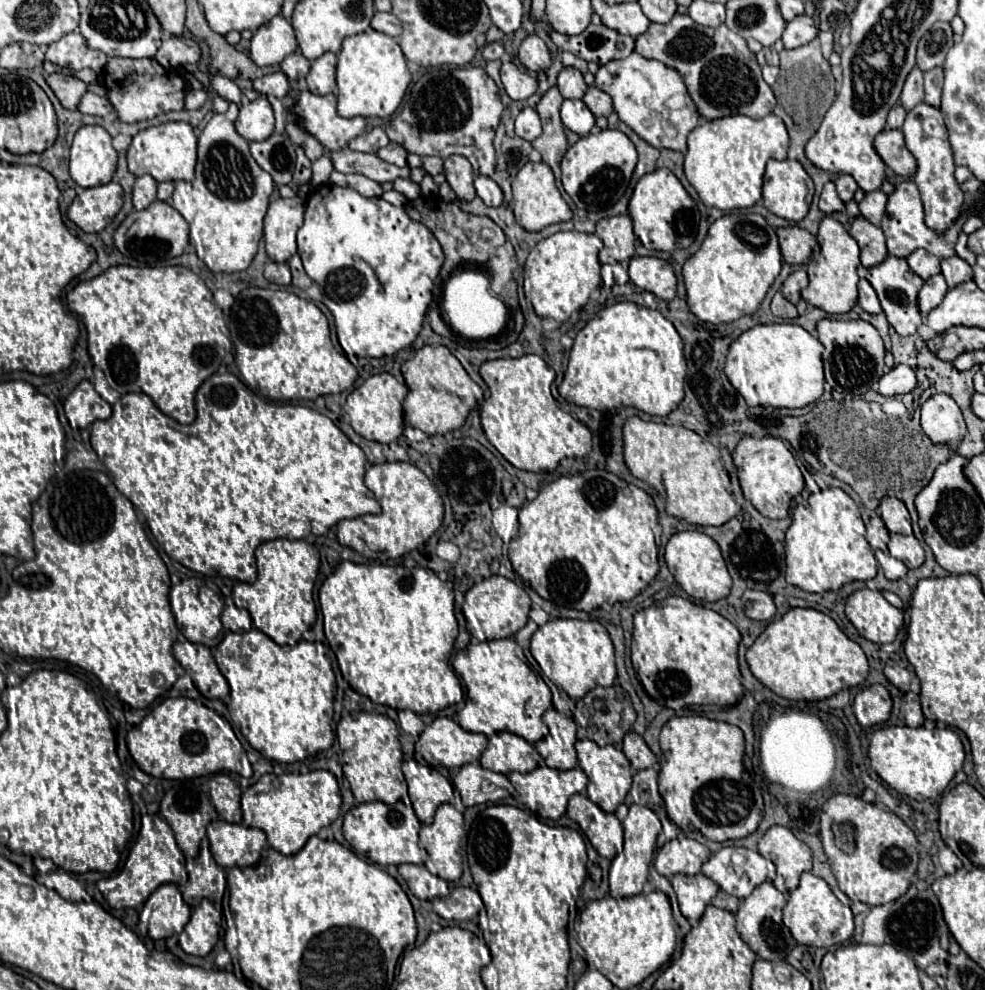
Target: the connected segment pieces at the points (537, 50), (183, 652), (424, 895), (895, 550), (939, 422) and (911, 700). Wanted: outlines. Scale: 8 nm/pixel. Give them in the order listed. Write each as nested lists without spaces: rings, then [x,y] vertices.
[[[527,35],[523,43],[519,45],[519,61],[529,71],[547,71],[551,67],[551,53],[545,45],[545,41],[537,35]]]
[[[191,641],[175,643],[173,655],[205,697],[223,699],[225,695],[229,695],[229,685],[217,669],[217,663],[207,645]]]
[[[399,865],[399,873],[405,879],[409,891],[419,899],[435,899],[446,897],[450,893],[448,883],[429,873],[425,865]]]
[[[893,533],[891,541],[889,541],[889,553],[895,559],[903,561],[909,569],[921,567],[923,561],[925,561],[925,551],[923,551],[921,543],[913,535],[897,535],[897,533]]]
[[[945,393],[929,397],[921,407],[921,429],[933,443],[955,445],[967,433],[961,409]]]
[[[909,691],[903,695],[903,703],[901,703],[901,711],[905,717],[907,727],[921,727],[923,725],[923,713],[921,713],[921,705],[919,705],[919,695]]]

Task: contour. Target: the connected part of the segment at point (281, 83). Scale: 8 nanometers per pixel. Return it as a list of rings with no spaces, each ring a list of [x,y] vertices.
[[[281,71],[263,75],[259,79],[253,79],[253,89],[261,95],[275,95],[277,99],[283,99],[289,93],[289,79]]]

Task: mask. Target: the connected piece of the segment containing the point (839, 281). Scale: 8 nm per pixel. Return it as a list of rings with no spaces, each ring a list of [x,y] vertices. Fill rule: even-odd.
[[[825,217],[819,225],[819,233],[817,233],[817,241],[821,245],[821,259],[811,261],[807,265],[807,275],[809,275],[809,285],[801,291],[801,297],[827,311],[833,315],[839,313],[849,313],[853,309],[853,305],[857,303],[857,267],[859,267],[859,245],[857,241],[845,231],[845,227],[831,219]]]

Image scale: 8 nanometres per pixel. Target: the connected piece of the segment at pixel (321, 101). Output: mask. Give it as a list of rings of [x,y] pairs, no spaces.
[[[301,91],[293,111],[301,117],[301,123],[313,133],[319,143],[329,151],[339,151],[347,143],[365,131],[365,119],[353,117],[343,119],[337,113],[335,95],[313,95],[311,91]]]

